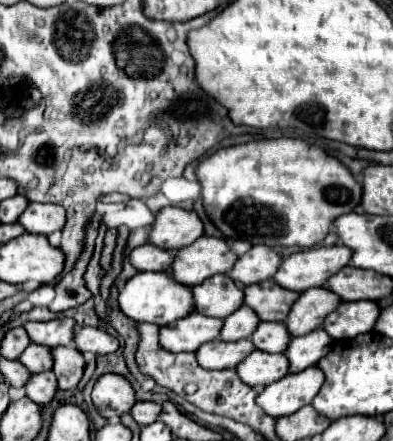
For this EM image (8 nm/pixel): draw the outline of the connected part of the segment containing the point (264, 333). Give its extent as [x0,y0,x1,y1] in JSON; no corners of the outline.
[251,323,289,353]

